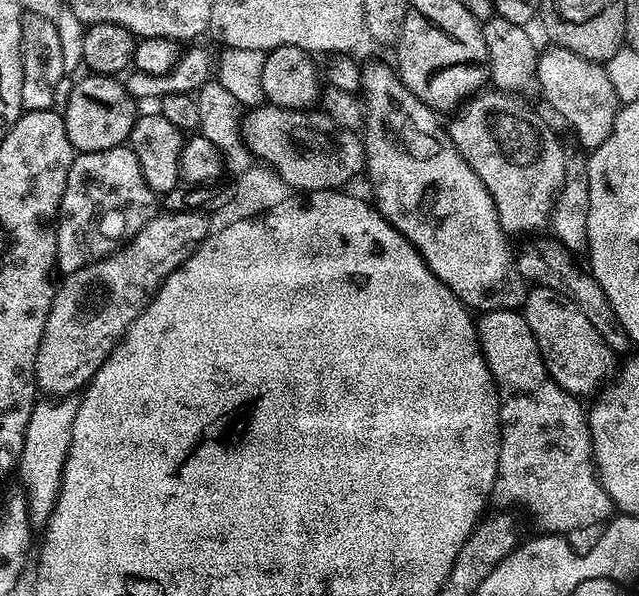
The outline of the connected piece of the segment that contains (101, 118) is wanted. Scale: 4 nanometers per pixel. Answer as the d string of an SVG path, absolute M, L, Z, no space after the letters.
M83 74L83 79L71 86L70 96L64 108L64 118L68 129L68 141L74 146L75 152L103 151L113 147L123 146L129 140L134 122L140 114L139 104L126 92L125 82L112 75Z

